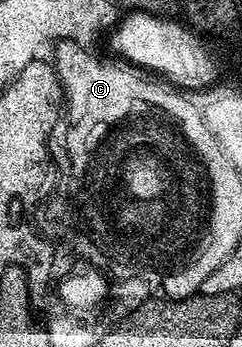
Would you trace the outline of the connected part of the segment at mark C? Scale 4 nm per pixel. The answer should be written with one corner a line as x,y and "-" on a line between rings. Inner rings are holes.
62,39
54,49
52,65
57,72
58,80
64,90
65,100
74,108
74,121
82,121
82,125
90,125
90,117
102,117
109,122
123,114
130,106
130,101
146,97
146,101
154,101
154,105
166,105
174,117
182,117
186,125
186,133
198,141
198,145
206,145
206,117
189,101
183,90
173,86
169,81
153,74
148,69
141,69
131,61
113,59
105,61
94,53
89,53
87,46
81,41

